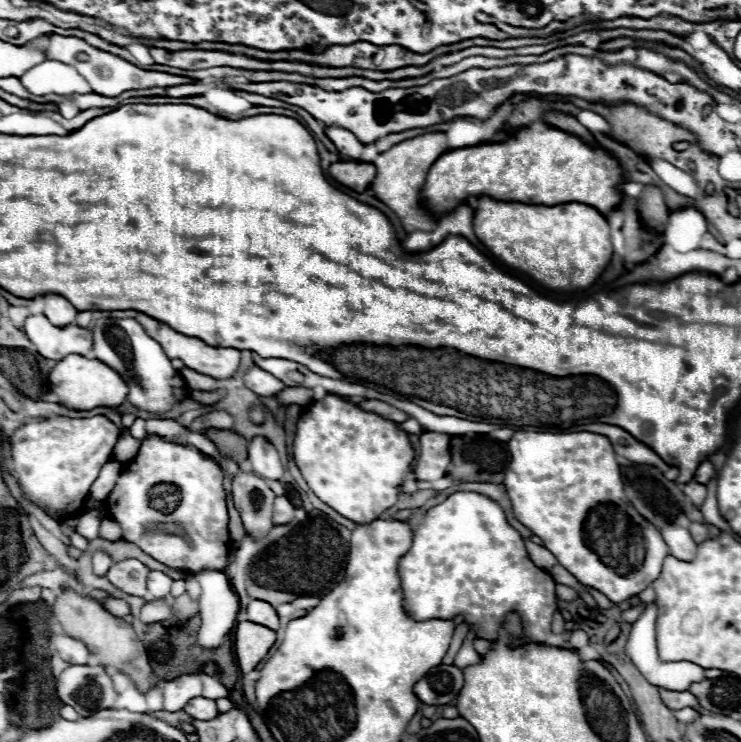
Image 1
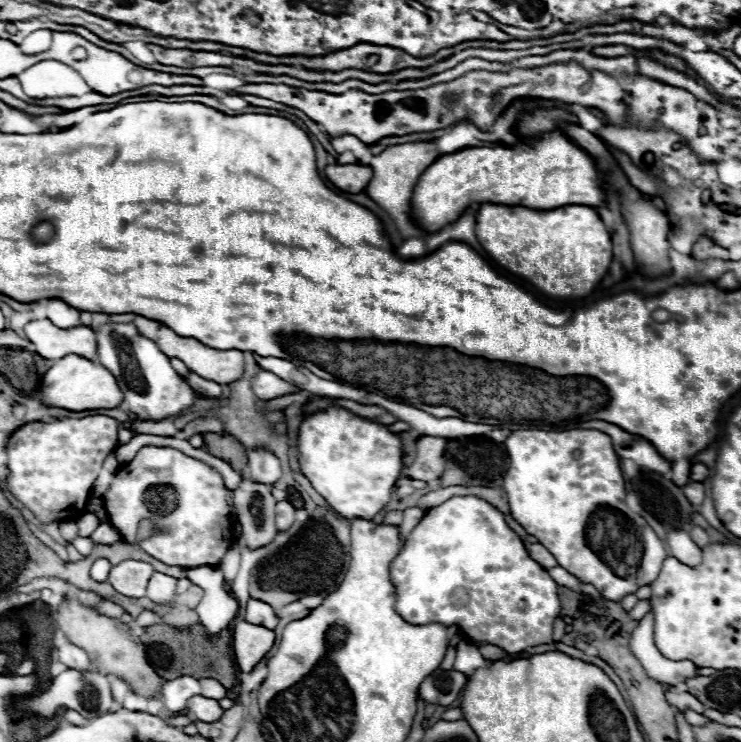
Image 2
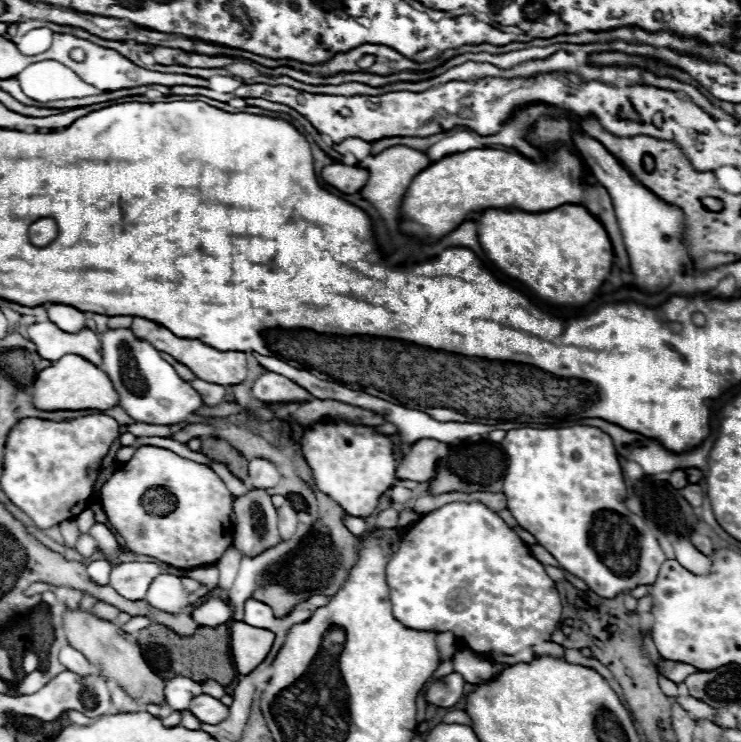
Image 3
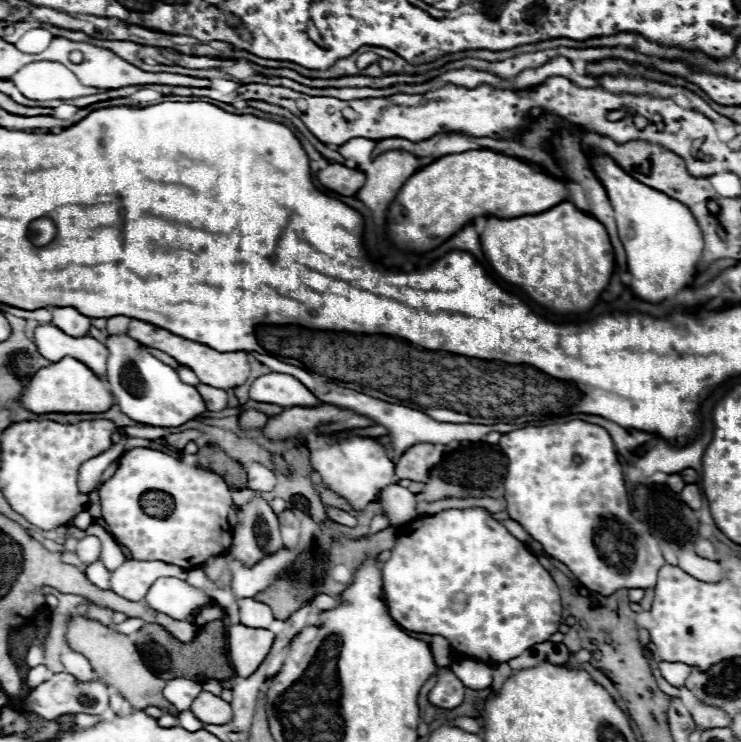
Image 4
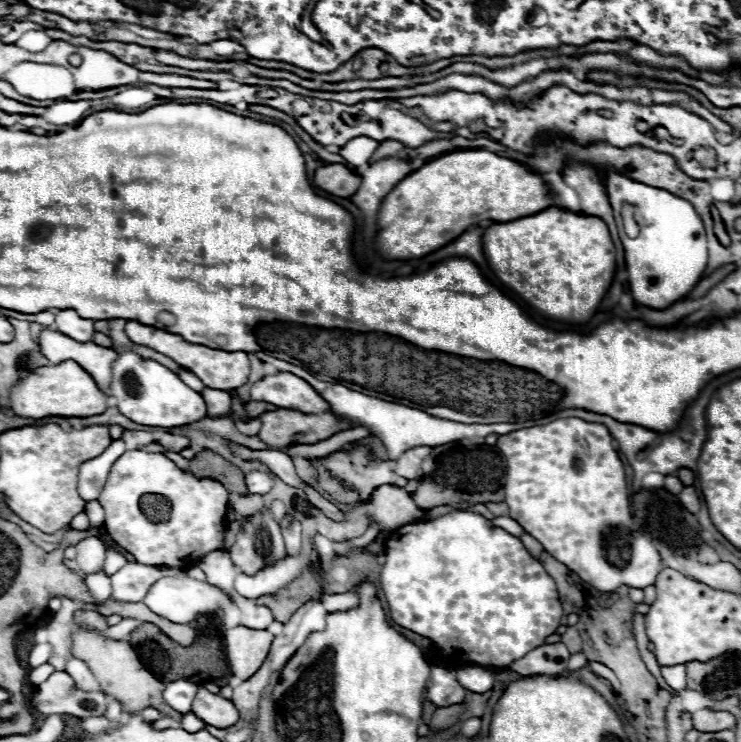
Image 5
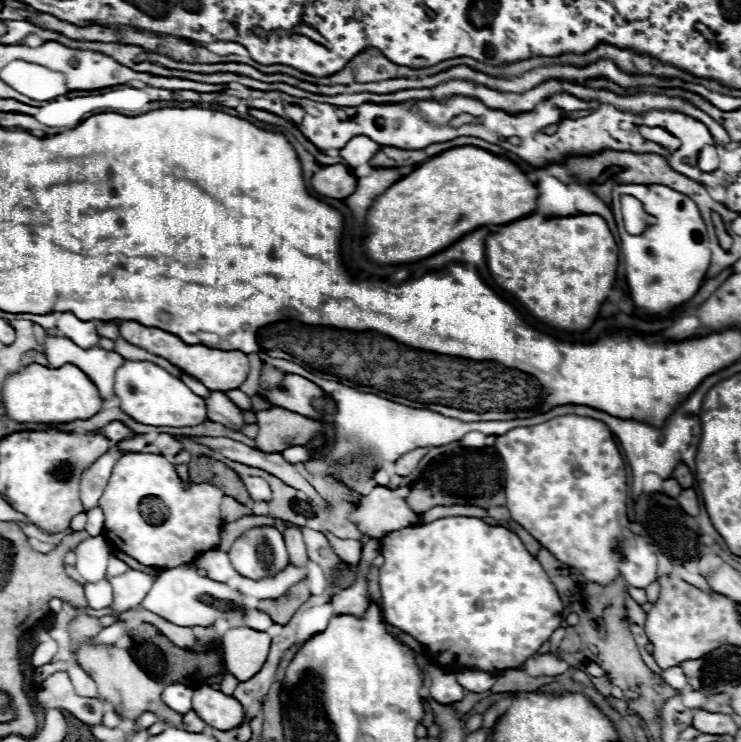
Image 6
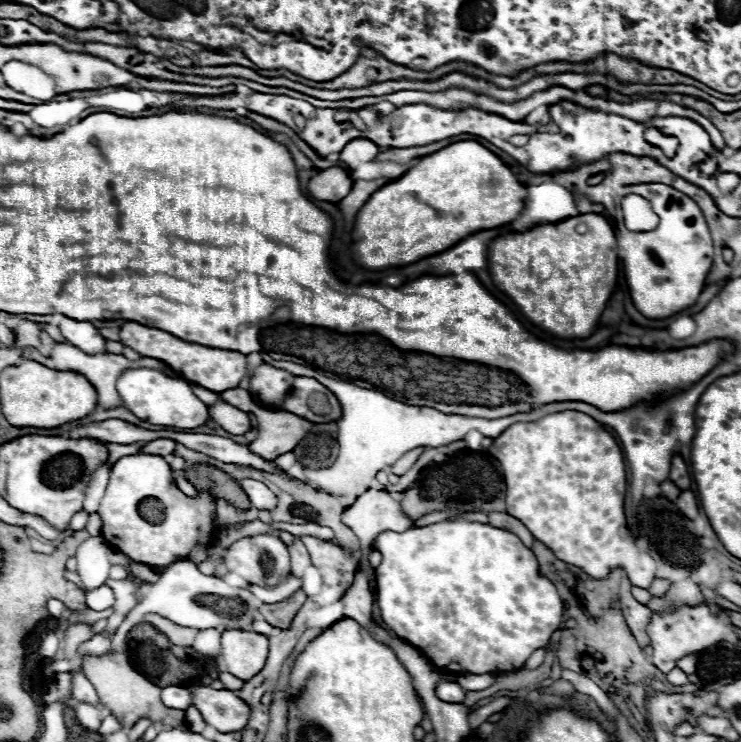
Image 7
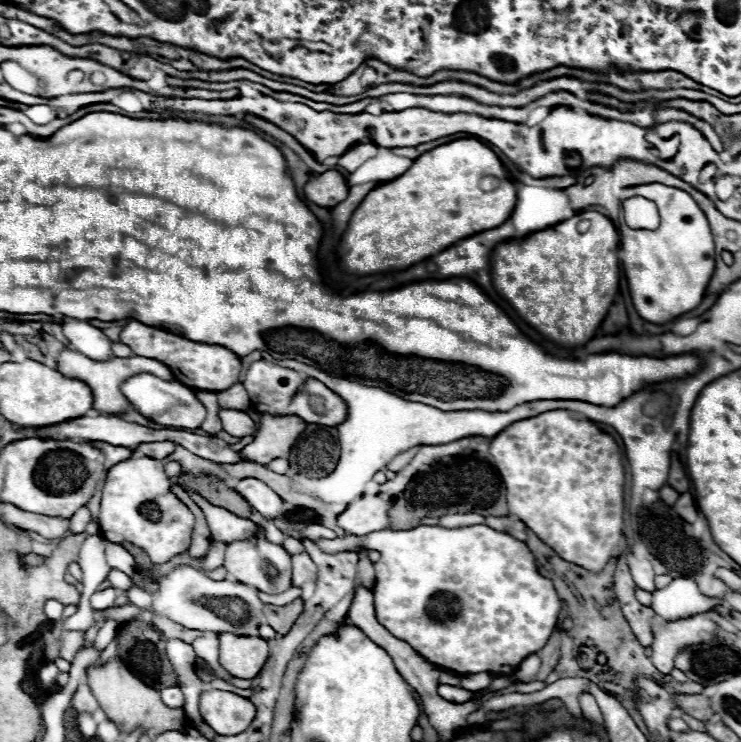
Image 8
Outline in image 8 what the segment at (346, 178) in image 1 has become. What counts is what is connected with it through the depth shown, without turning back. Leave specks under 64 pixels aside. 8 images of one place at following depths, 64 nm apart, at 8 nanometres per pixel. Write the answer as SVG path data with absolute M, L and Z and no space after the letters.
M328 170L312 176L312 180L304 186L304 196L316 206L332 208L348 196L348 184L340 172Z

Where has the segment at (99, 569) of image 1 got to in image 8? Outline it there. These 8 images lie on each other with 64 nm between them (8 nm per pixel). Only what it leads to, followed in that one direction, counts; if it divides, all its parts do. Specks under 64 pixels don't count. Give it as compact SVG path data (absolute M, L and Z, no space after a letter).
M106 588L106 590L100 590L96 594L92 594L90 598L90 604L94 610L104 610L104 608L110 608L114 606L114 598L116 598L116 590L114 588Z

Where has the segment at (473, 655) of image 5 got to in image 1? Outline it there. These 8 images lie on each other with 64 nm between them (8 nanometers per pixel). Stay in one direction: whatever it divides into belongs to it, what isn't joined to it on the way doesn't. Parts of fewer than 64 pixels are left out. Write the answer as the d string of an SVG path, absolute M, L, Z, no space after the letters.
M456 492L442 504L430 508L414 530L410 550L398 562L398 576L404 592L404 610L416 622L424 622L428 618L454 620L456 616L462 616L468 628L476 628L478 638L498 640L498 632L502 630L506 616L516 614L522 622L522 634L510 642L512 646L526 642L546 644L552 636L550 624L558 610L556 582L546 570L538 568L528 558L522 536L508 524L502 508L482 494Z

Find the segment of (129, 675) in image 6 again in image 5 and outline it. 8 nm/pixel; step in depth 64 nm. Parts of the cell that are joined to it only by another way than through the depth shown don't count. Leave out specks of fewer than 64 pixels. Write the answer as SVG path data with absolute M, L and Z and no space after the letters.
M80 630L72 640L72 652L76 658L88 662L88 668L92 670L92 674L100 682L100 690L104 694L116 698L130 714L142 712L144 708L156 708L158 712L162 712L178 722L182 720L182 716L164 702L164 698L162 698L164 684L160 680L156 680L152 674L148 674L148 670L140 664L136 652L132 650L132 646L128 642L108 640L100 632Z

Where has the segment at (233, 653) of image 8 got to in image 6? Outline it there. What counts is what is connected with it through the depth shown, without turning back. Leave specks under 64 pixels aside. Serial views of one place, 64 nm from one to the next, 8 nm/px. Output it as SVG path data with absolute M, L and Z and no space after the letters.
M230 628L222 636L222 656L226 672L246 682L264 666L270 648L270 636L252 628Z

